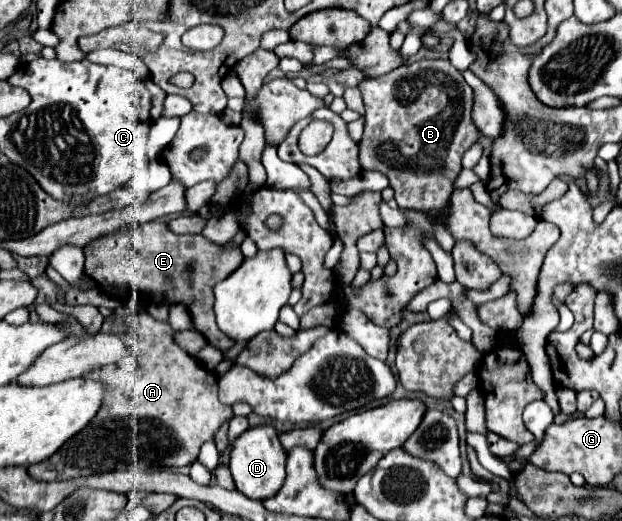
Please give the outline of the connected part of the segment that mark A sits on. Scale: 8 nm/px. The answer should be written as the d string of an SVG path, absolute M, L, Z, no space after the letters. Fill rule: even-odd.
M141 306L141 312L135 316L107 318L101 332L135 334L133 352L117 364L87 374L87 378L107 384L109 394L87 428L69 438L47 460L29 466L29 474L35 480L69 480L133 468L137 468L137 472L181 468L193 464L201 444L215 440L221 424L233 416L233 410L217 398L219 374L181 350L171 326L151 318L145 306Z

